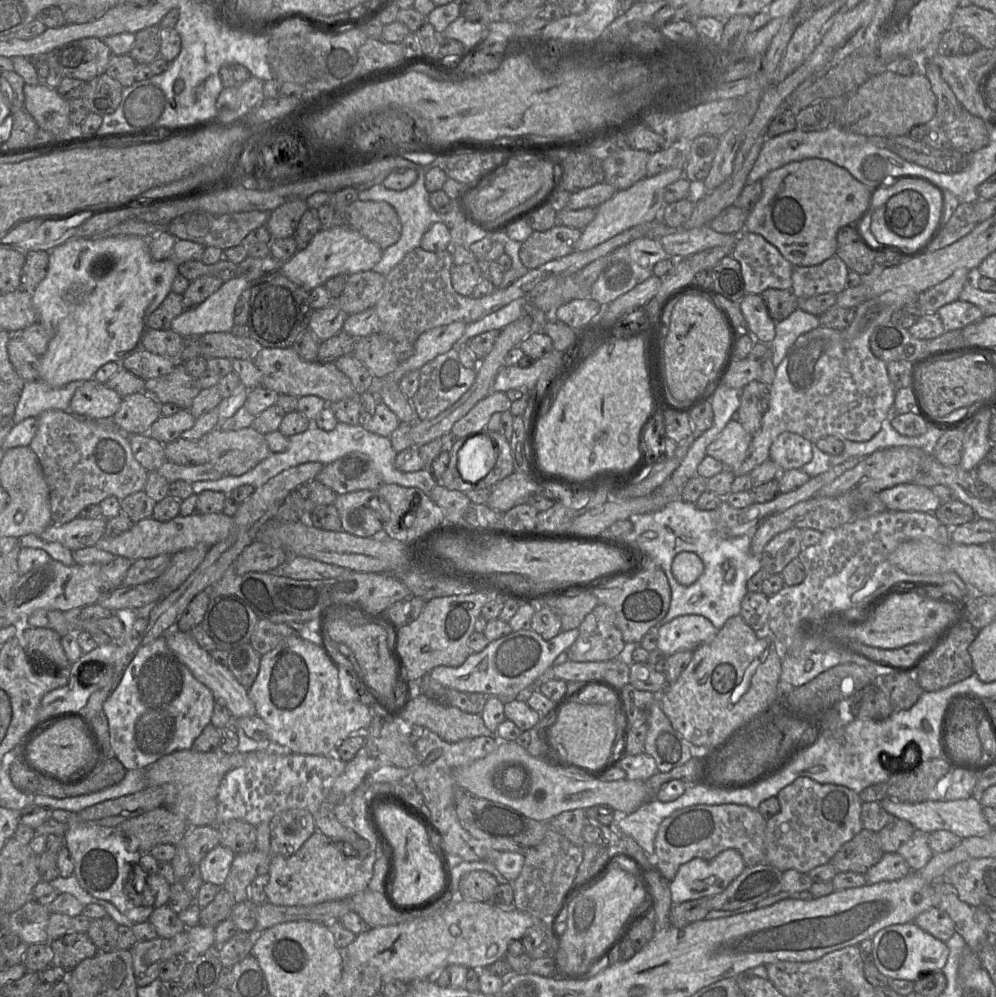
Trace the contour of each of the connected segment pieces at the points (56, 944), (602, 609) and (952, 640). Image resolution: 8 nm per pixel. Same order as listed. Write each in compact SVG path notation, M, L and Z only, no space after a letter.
M70 931L64 936L49 941L52 952L51 966L65 972L75 969L82 961L95 956L99 951L87 933Z
M598 604L578 627L579 635L566 650L572 662L597 662L617 659L625 646L616 627L616 615L605 604Z
M962 621L919 665L913 676L924 692L939 691L974 674L968 648L978 631Z

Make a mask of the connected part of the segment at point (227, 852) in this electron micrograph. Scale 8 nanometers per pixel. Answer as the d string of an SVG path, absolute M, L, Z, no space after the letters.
M221 844L214 847L198 864L203 881L223 887L234 856L230 849Z

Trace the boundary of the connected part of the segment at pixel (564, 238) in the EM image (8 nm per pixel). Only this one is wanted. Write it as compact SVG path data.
M557 224L546 231L533 231L521 243L519 257L528 269L572 253L581 236L581 230Z

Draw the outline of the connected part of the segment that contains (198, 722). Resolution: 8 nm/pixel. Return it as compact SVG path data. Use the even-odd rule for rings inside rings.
M165 636L140 647L119 677L119 683L103 704L114 757L127 770L145 770L175 751L189 750L204 728L211 723L215 707L211 690L199 682L167 646Z

